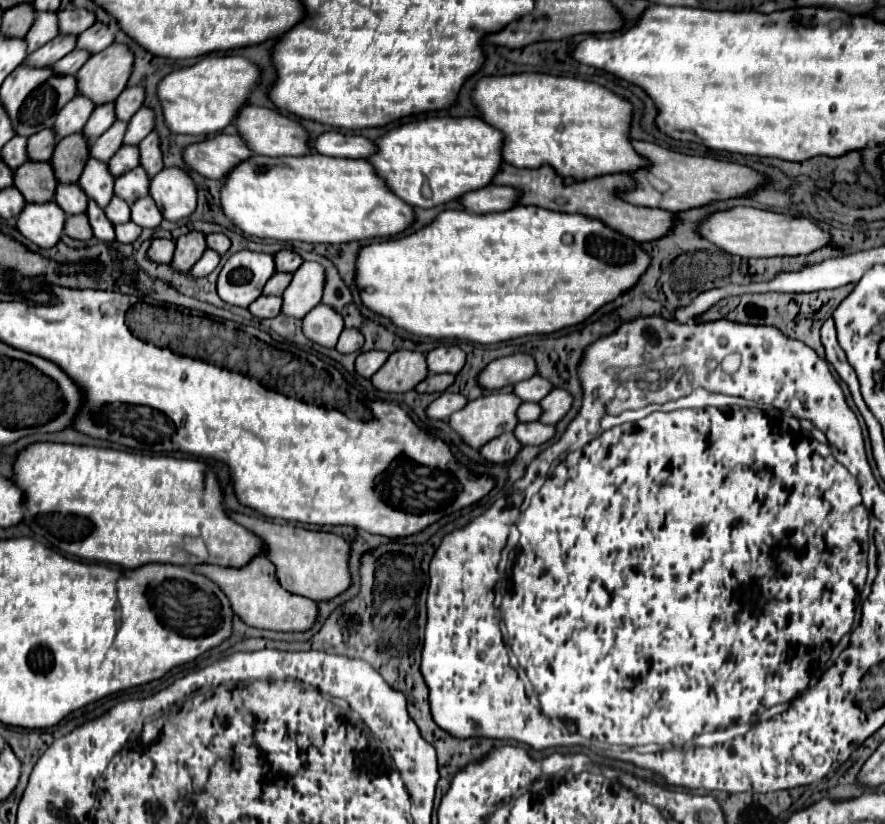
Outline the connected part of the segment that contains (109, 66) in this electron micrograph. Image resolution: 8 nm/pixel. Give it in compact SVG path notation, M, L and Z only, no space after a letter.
M110 44L106 50L90 56L78 70L78 94L90 96L94 106L114 102L126 88L134 56L122 44Z

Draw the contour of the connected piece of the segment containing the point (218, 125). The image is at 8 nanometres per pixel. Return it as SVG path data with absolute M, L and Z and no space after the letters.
M206 56L194 66L166 74L158 84L158 100L164 122L176 134L212 134L228 126L246 104L252 86L258 82L258 68L242 56Z

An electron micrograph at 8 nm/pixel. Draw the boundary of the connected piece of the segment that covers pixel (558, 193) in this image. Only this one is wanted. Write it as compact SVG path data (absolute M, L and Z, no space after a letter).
M502 164L500 172L496 172L496 176L492 178L492 184L516 188L520 192L518 204L532 204L532 206L540 206L546 210L556 210L556 212L566 212L566 214L584 214L588 218L598 218L602 220L602 224L612 226L614 230L622 232L622 236L632 238L636 242L648 242L648 240L656 240L664 236L668 228L672 226L672 218L674 218L674 214L668 210L632 206L620 200L618 196L614 196L616 190L632 188L632 182L630 178L626 178L626 174L606 174L606 176L590 178L584 182L566 184L564 178L558 176L558 172L554 172L550 166L542 166L538 170L528 170L528 168L522 170L510 164Z

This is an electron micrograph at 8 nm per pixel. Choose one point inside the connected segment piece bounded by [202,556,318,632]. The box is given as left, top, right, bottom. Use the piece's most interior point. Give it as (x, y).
(254, 593)

